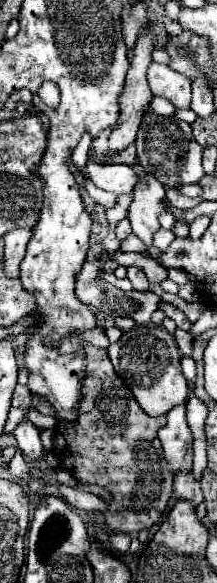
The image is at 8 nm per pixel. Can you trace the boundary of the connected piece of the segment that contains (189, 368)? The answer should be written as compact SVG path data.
M190 356L182 358L182 372L184 372L184 378L188 380L188 386L190 386L190 392L192 392L194 380L196 380L196 362Z

